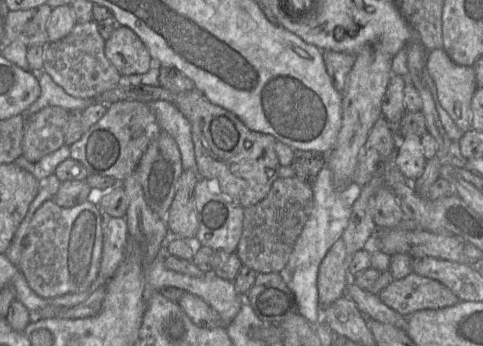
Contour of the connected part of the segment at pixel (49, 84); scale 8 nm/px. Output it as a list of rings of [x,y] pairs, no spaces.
[[[45,72],[36,73],[41,88],[39,98],[29,106],[21,115],[25,118],[35,114],[38,110],[42,110],[48,106],[59,106],[67,111],[84,111],[89,106],[98,102],[93,98],[76,98],[67,94],[62,87],[57,85],[50,75]]]

